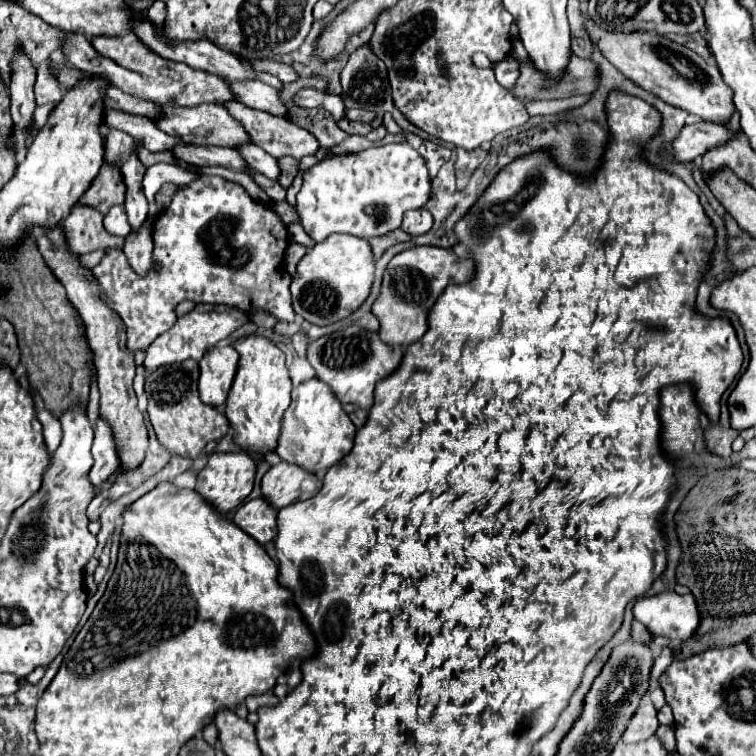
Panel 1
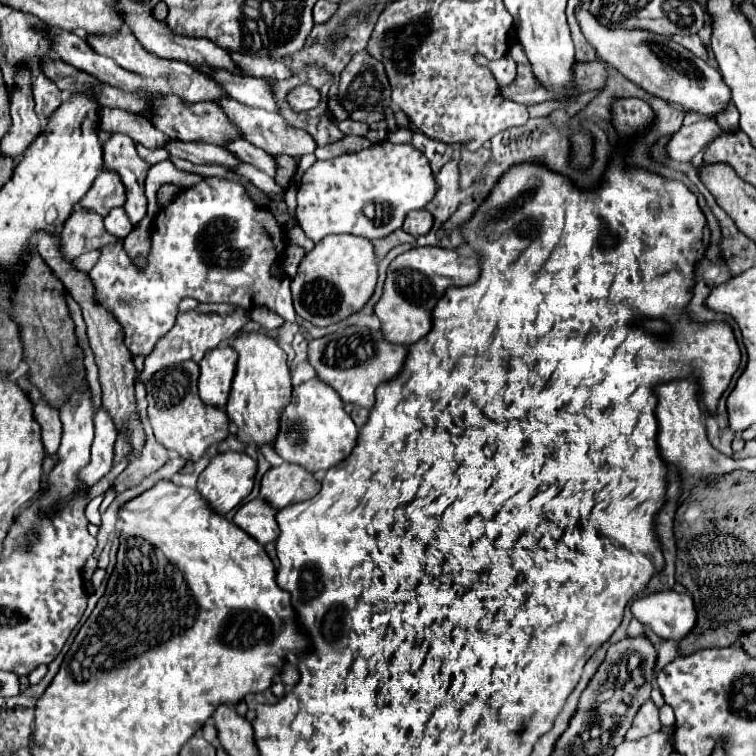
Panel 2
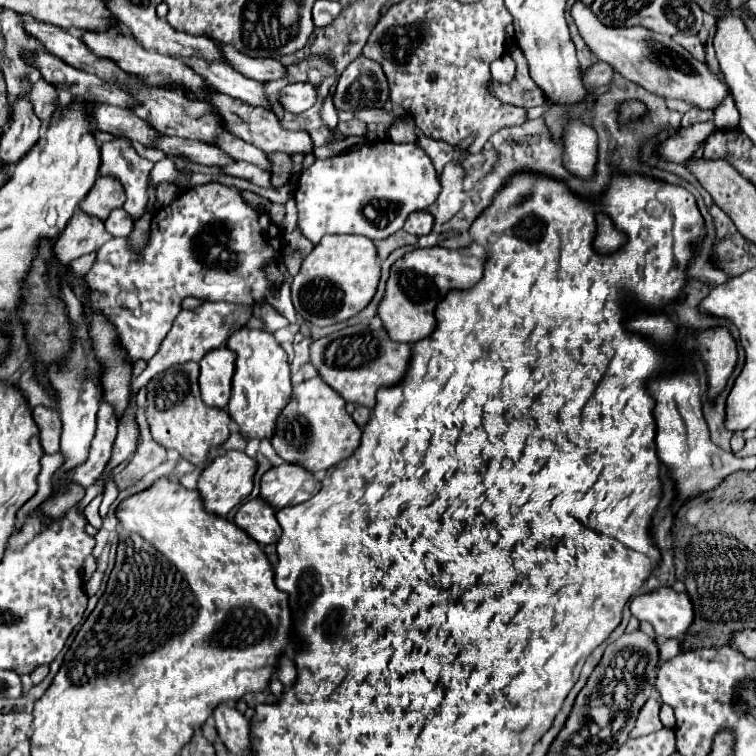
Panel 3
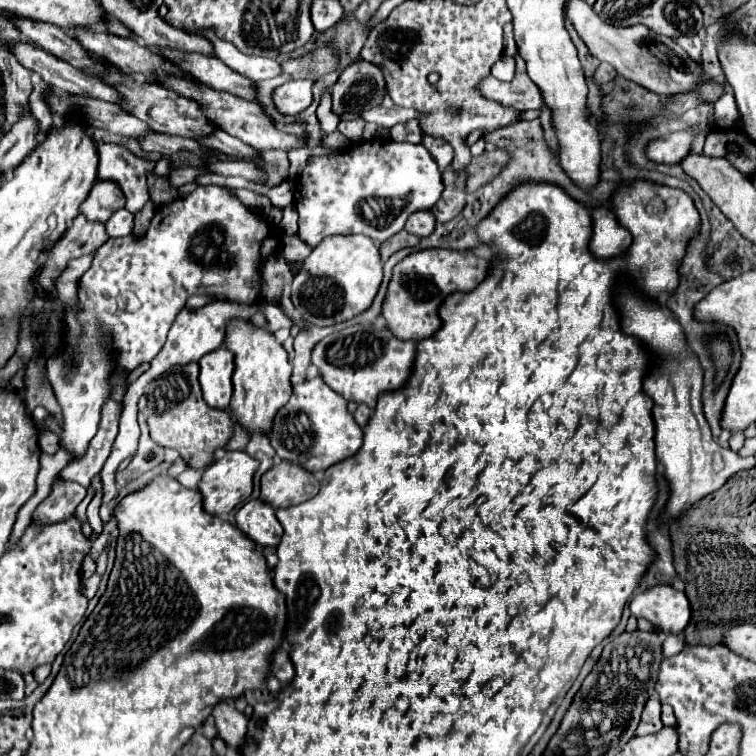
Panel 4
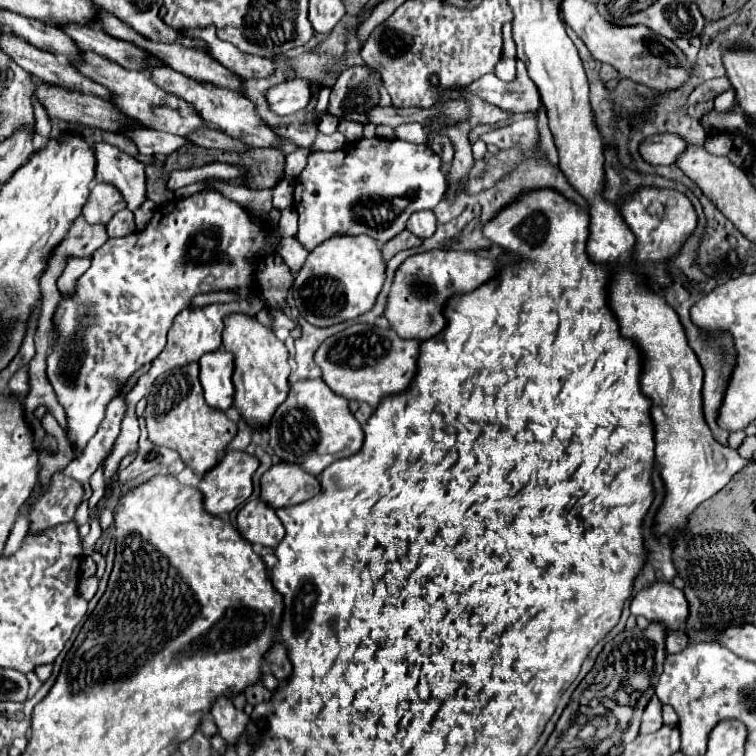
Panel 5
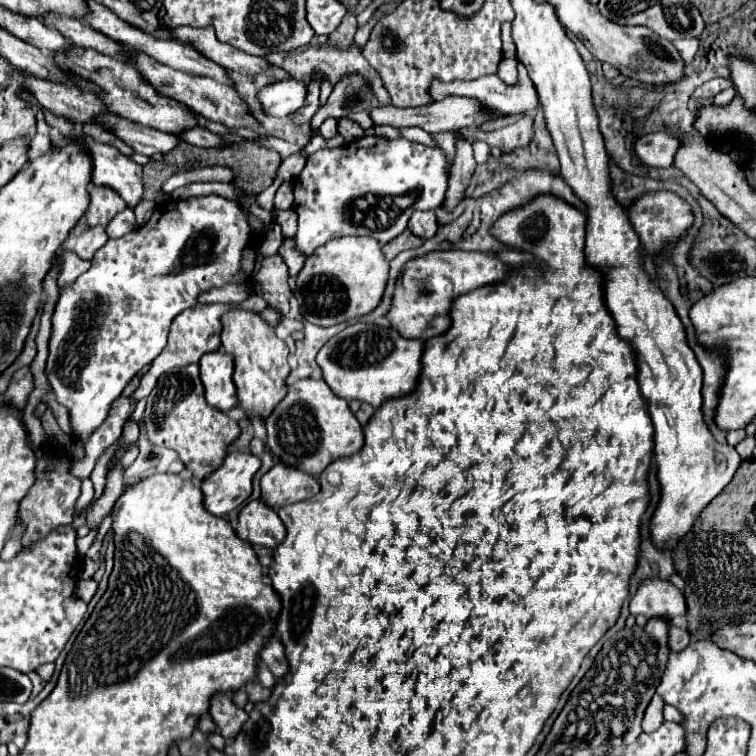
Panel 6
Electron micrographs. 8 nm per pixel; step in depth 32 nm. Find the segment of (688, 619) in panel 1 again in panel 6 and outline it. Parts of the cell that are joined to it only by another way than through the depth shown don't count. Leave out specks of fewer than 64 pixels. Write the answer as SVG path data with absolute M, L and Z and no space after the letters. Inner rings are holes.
M648 578L642 580L634 598L630 600L630 614L644 614L646 618L668 618L686 614L686 600L682 590L672 586L668 580Z

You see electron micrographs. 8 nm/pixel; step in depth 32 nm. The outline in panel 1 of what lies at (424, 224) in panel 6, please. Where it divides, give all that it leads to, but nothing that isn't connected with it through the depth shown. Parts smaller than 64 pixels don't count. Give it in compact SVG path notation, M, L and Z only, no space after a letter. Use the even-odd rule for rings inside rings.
M424 208L418 210L410 210L404 214L404 222L402 222L402 230L408 232L410 236L418 236L424 234L432 228L432 214Z

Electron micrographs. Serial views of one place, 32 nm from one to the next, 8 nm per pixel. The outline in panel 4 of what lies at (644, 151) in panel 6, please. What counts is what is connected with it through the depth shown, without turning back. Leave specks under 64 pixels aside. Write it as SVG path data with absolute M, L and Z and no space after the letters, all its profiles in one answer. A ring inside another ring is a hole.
M676 132L668 134L666 138L650 140L646 146L646 158L656 164L676 164L690 152L692 148L690 140L692 140L690 132Z

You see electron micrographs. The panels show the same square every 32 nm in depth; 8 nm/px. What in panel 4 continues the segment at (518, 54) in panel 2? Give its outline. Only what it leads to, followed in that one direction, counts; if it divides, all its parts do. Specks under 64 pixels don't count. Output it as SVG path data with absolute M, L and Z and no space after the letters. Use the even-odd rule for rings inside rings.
M516 54L516 76L514 76L514 80L502 82L490 74L482 80L480 92L484 92L484 96L488 96L490 100L496 100L498 104L504 104L508 108L516 108L518 112L536 110L544 104L538 86L528 78L526 64L518 54Z

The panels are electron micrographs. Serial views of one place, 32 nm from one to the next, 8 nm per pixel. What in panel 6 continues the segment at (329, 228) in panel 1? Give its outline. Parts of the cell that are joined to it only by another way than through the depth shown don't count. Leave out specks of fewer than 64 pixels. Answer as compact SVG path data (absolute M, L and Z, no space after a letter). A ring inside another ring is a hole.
M364 136L360 140L354 140L352 144L318 150L306 160L306 166L294 180L294 210L298 214L298 232L294 236L296 250L300 250L304 256L310 256L318 246L342 236L372 236L380 244L386 244L406 230L406 224L414 210L436 210L444 202L448 176L450 162L446 160L446 154L440 152L440 148L428 148L406 138L389 140L378 136ZM368 192L376 196L378 204L384 196L384 228L376 210L356 208L356 200L364 200L364 194Z

